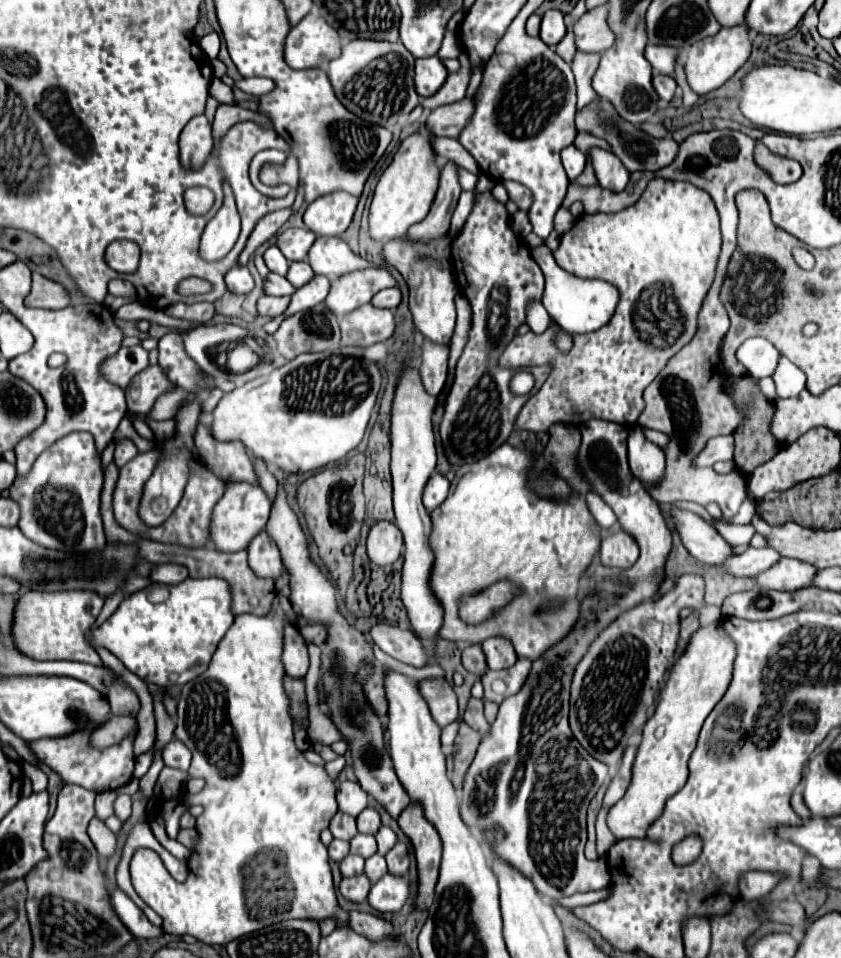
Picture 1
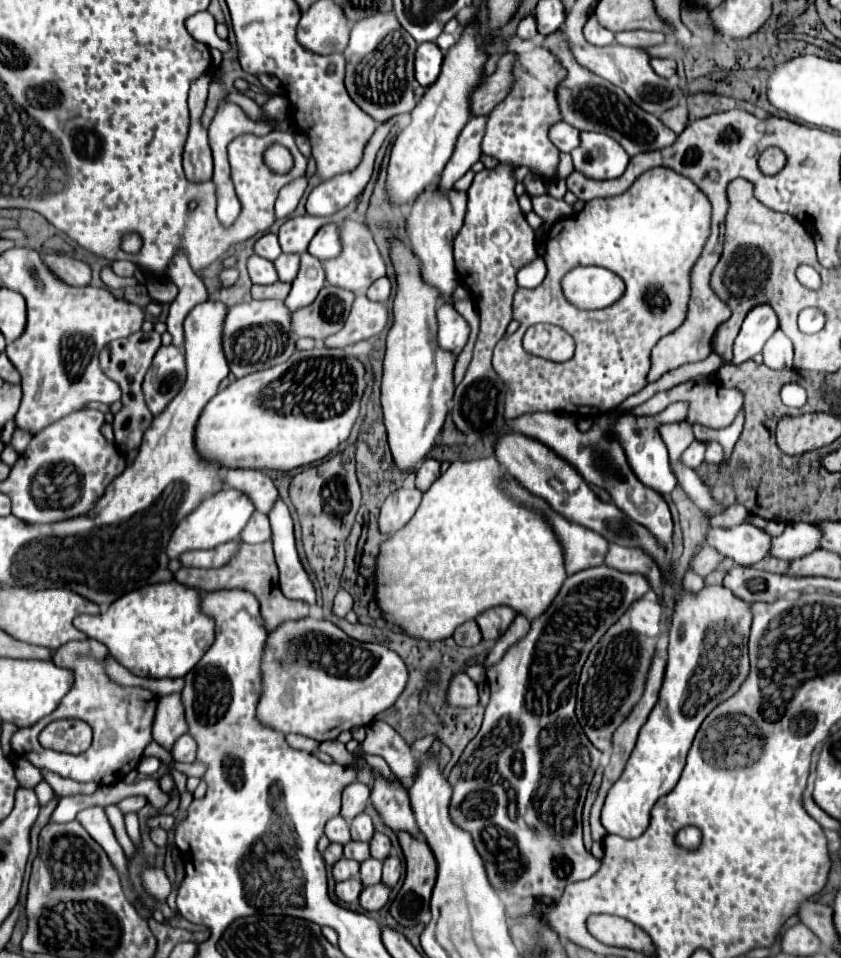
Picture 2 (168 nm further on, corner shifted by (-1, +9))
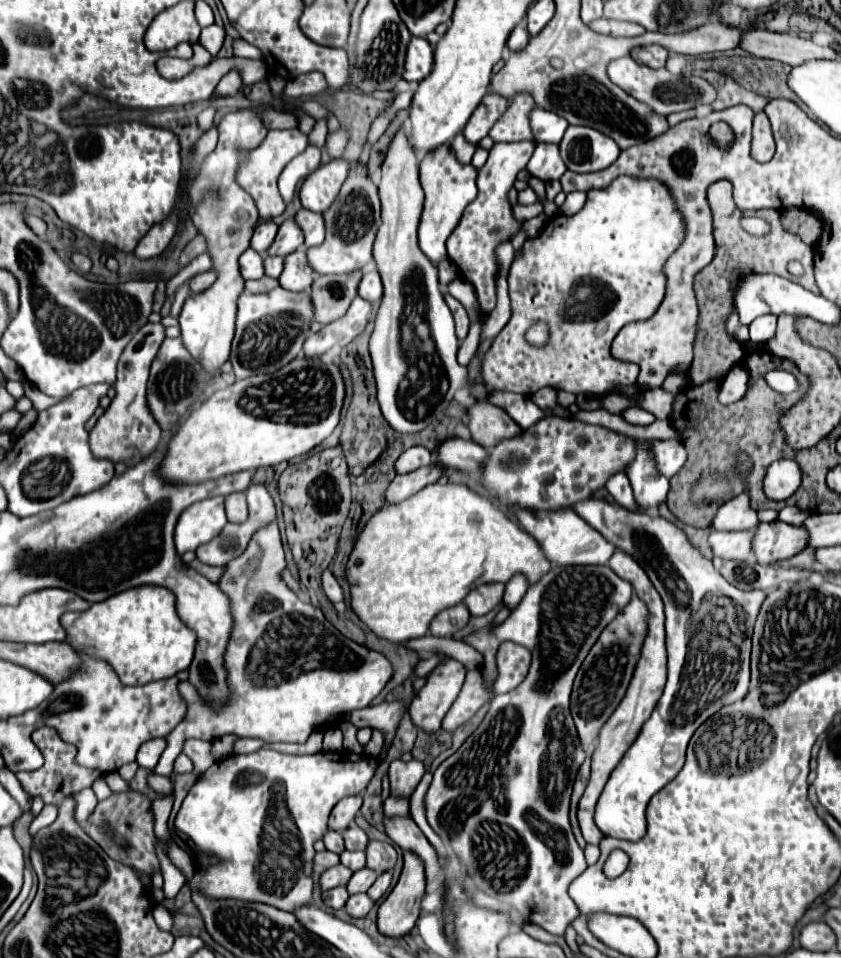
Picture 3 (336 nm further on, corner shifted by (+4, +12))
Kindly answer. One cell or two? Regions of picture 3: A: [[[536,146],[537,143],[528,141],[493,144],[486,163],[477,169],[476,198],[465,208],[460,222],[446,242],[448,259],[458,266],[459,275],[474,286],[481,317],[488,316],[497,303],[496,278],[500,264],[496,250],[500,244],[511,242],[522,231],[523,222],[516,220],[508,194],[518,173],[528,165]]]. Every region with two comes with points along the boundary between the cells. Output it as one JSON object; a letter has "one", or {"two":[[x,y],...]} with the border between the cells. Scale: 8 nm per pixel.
{"A":"one"}

